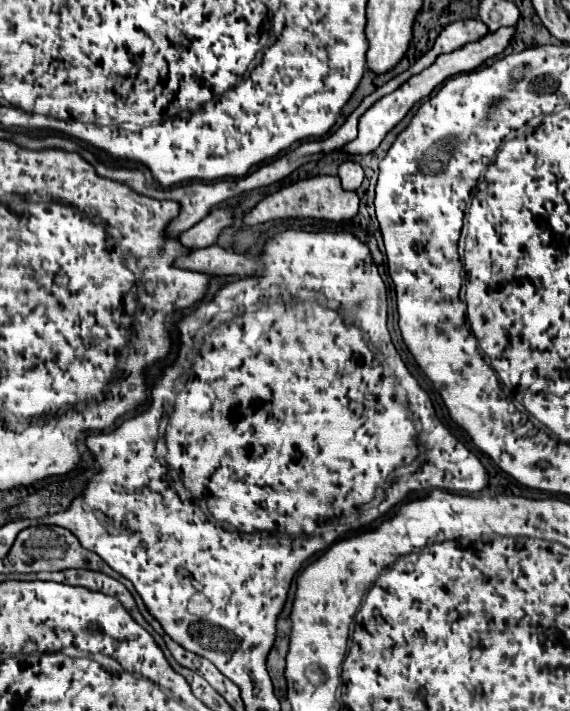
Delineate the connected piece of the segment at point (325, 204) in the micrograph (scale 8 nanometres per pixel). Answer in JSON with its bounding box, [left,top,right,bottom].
[244,176,358,226]

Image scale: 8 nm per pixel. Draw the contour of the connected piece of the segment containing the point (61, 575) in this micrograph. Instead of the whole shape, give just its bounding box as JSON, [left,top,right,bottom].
[40,570,136,612]

